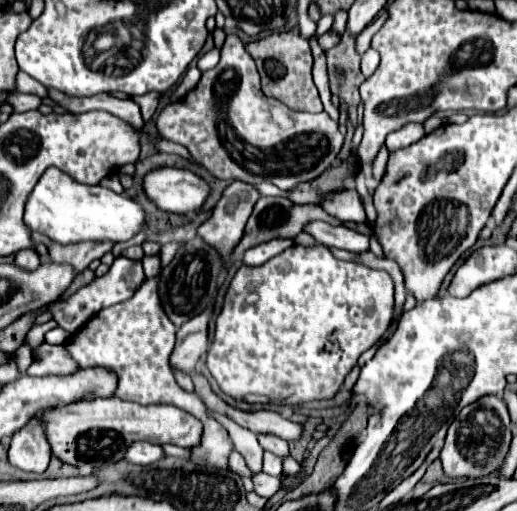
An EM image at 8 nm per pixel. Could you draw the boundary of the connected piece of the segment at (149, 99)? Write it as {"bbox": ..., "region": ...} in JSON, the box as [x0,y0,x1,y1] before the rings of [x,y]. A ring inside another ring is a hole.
{"bbox":[133,94,159,122],"region":[[[145,94],[143,98],[133,98],[139,106],[141,106],[141,114],[143,114],[143,120],[149,122],[151,116],[155,114],[157,110],[157,104],[159,104],[159,94]]]}

